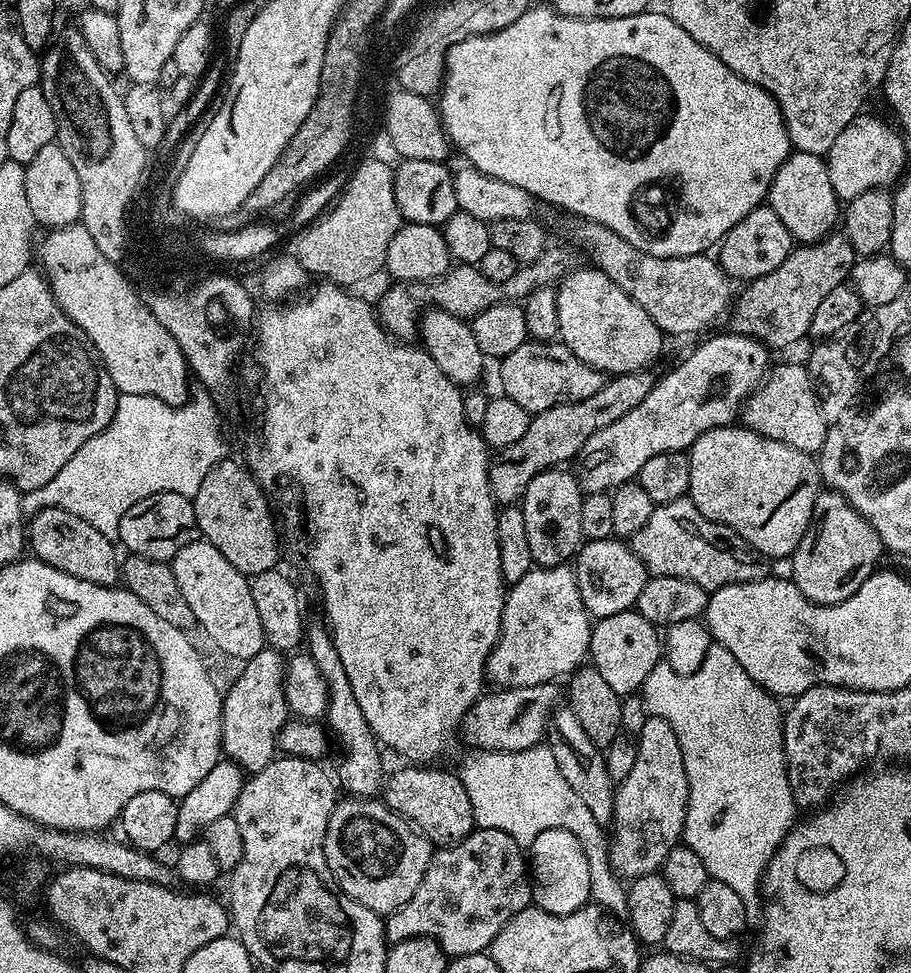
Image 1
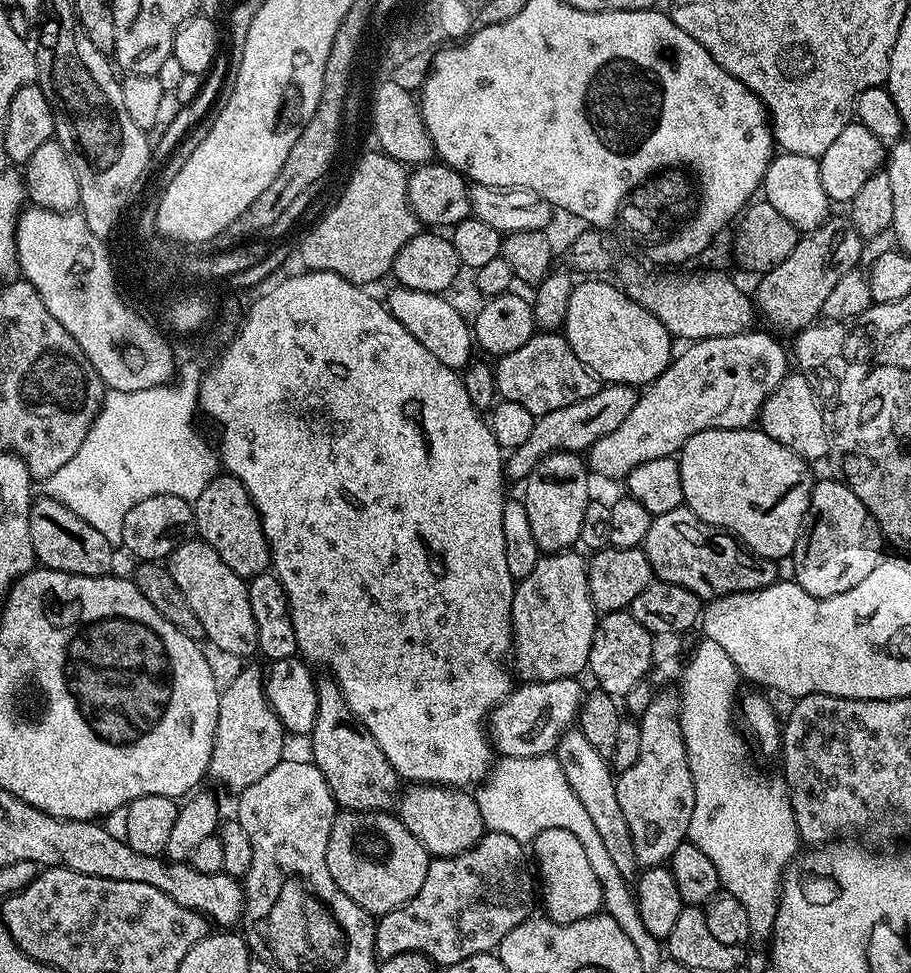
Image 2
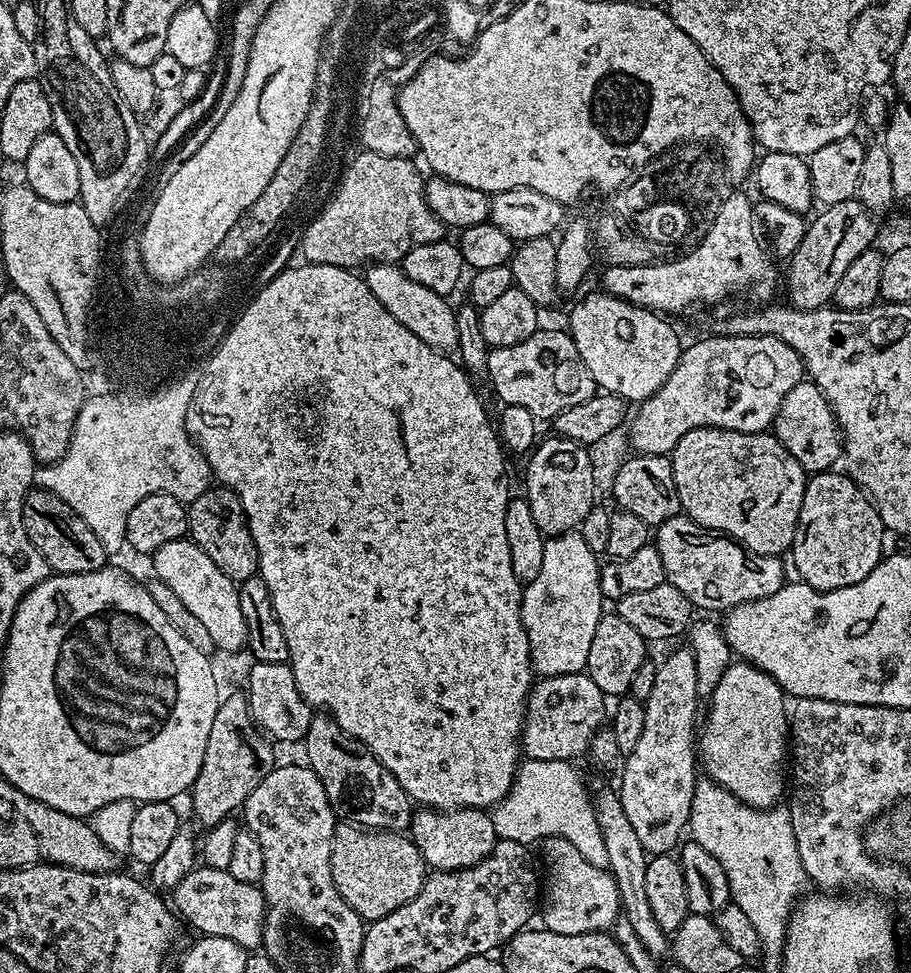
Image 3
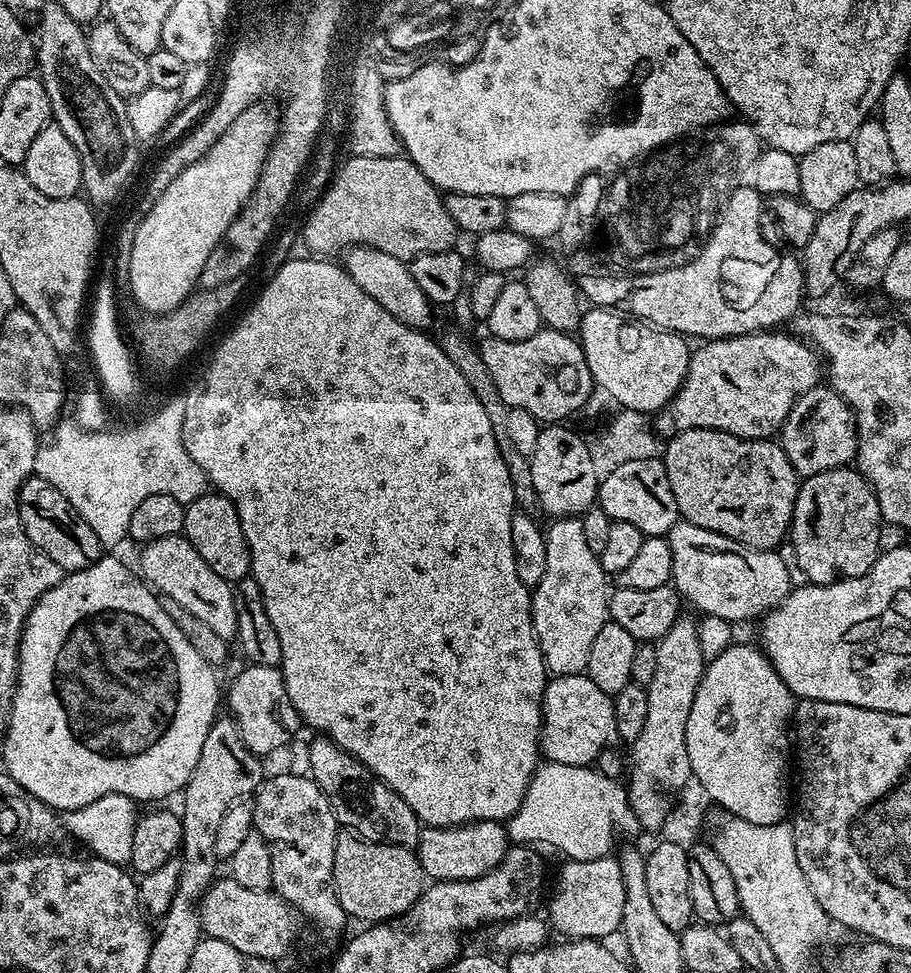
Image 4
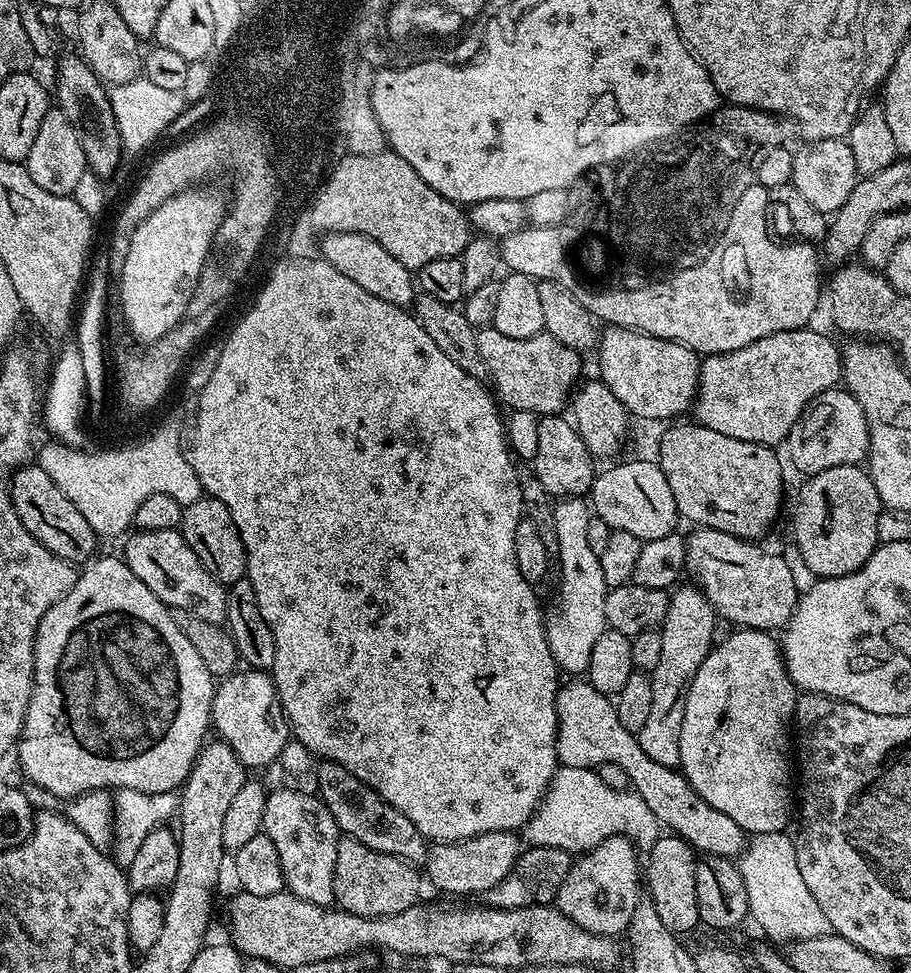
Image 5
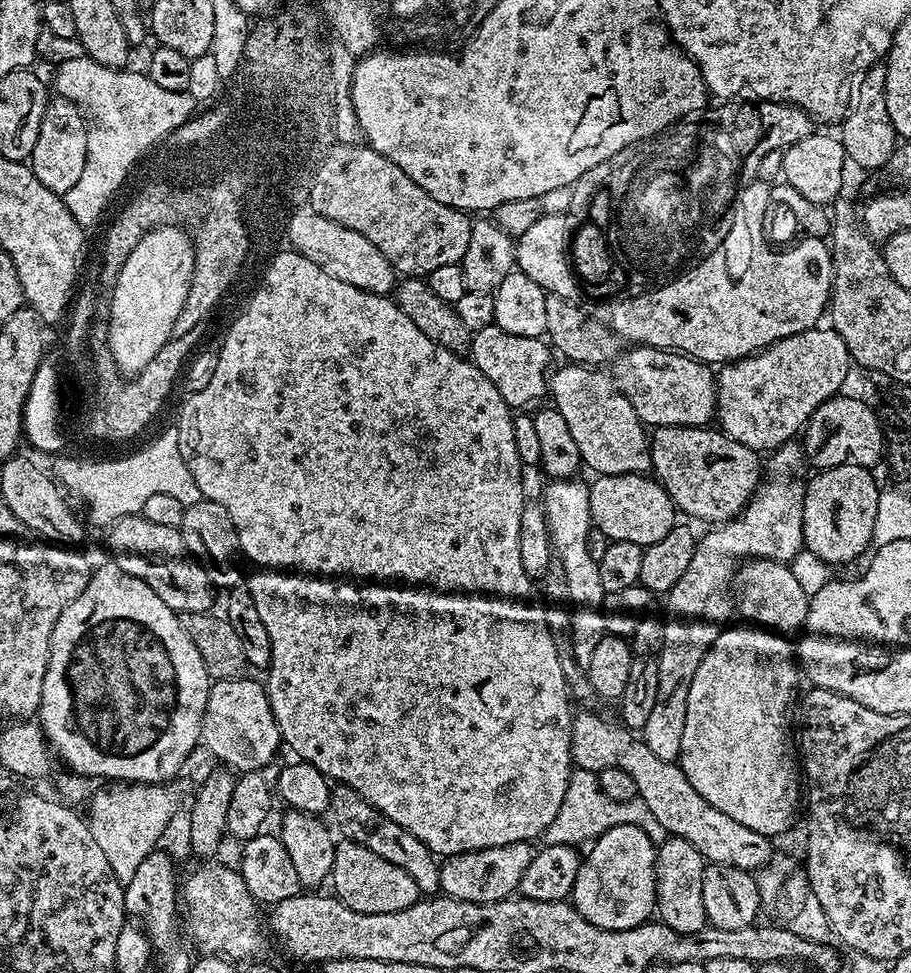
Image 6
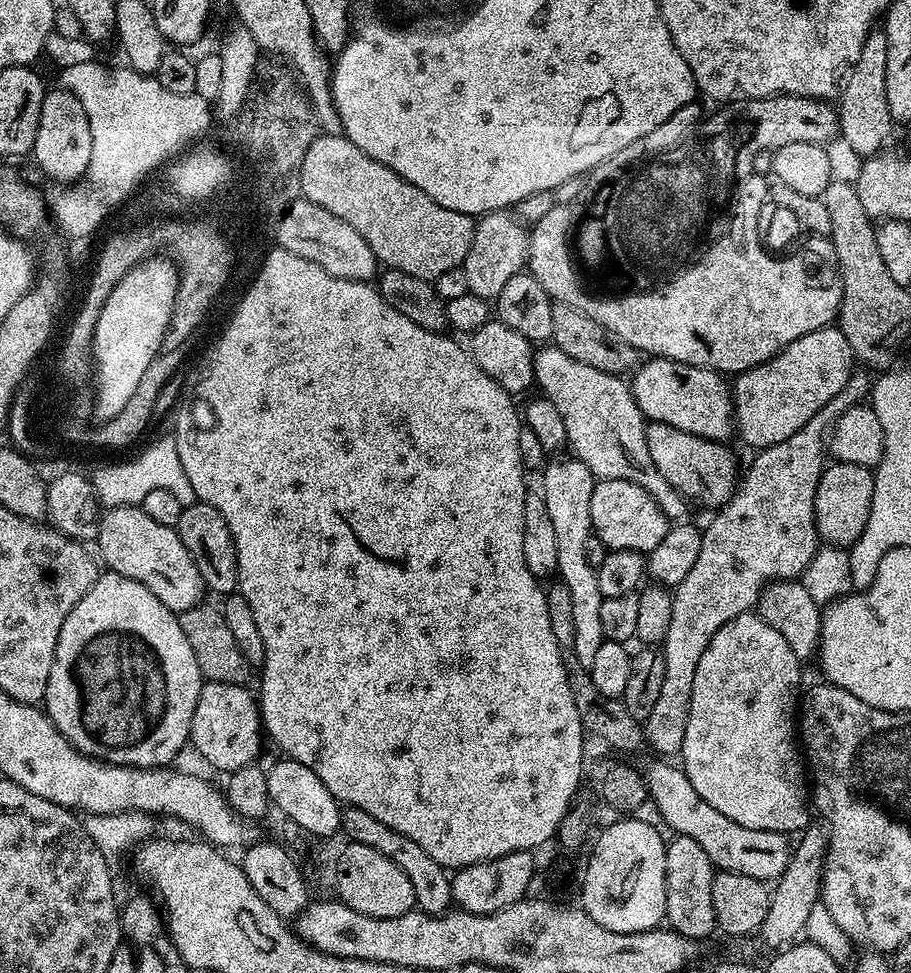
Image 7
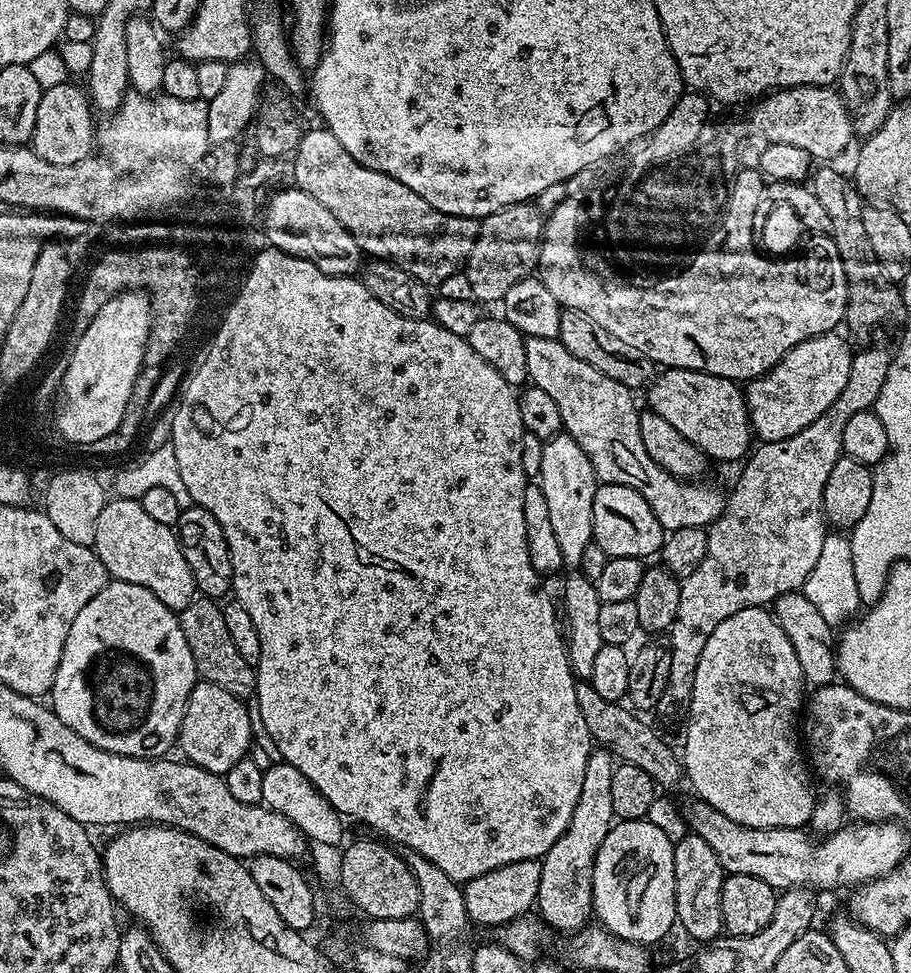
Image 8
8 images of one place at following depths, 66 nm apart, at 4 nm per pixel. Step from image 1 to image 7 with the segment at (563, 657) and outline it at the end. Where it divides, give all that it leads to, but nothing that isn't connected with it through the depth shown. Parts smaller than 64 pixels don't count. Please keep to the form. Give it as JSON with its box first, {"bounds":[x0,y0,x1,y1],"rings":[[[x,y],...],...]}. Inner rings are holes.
{"bounds":[542,460,604,669],"rings":[[[556,460],[543,469],[544,488],[542,495],[546,502],[546,510],[550,510],[550,519],[554,525],[556,540],[558,541],[558,566],[556,571],[559,579],[570,590],[570,599],[574,608],[574,649],[582,666],[588,669],[594,662],[594,653],[598,646],[602,646],[602,617],[598,610],[602,610],[604,596],[598,590],[596,570],[586,562],[586,538],[593,535],[590,522],[590,494],[594,477],[592,471],[582,461]]]}

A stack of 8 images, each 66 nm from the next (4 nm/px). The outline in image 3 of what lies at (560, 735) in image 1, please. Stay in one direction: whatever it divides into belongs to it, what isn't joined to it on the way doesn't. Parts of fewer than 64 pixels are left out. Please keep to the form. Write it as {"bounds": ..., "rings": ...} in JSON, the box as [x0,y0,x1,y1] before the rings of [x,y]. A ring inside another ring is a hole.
{"bounds":[594,788,670,957],"rings":[[[604,788],[600,793],[595,793],[594,803],[598,830],[602,830],[602,843],[606,845],[609,864],[608,872],[616,880],[622,915],[630,920],[634,932],[641,939],[646,950],[654,957],[663,957],[670,948],[670,940],[666,933],[654,922],[654,914],[650,911],[650,902],[646,895],[646,866],[650,853],[642,846],[634,826],[630,826],[630,818],[626,818],[626,810],[622,810],[619,791]]]}

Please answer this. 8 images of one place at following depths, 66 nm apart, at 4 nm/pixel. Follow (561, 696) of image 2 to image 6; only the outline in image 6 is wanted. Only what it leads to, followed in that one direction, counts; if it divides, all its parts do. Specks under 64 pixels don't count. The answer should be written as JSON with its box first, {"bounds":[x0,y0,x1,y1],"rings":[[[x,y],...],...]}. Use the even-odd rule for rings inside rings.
{"bounds":[572,711,774,873],"rings":[[[577,711],[572,721],[572,762],[582,772],[598,774],[611,768],[626,770],[626,774],[634,778],[638,797],[646,802],[667,835],[686,838],[708,864],[734,866],[755,873],[774,859],[773,841],[769,837],[758,834],[758,830],[750,830],[750,826],[742,826],[742,822],[734,822],[734,818],[710,806],[710,802],[690,786],[690,778],[686,778],[677,761],[658,758],[643,738],[619,722],[611,724],[596,712]]]}

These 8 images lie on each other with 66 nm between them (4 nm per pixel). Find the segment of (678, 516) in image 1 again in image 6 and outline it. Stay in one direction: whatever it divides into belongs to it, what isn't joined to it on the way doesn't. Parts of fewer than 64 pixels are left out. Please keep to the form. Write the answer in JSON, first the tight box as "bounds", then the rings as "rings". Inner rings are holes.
{"bounds":[734,558,810,634],"rings":[[[749,558],[739,565],[734,577],[734,608],[737,613],[745,616],[745,621],[753,625],[769,629],[777,634],[799,633],[806,622],[810,597],[802,590],[801,584],[794,578],[787,563],[778,560],[761,560]]]}

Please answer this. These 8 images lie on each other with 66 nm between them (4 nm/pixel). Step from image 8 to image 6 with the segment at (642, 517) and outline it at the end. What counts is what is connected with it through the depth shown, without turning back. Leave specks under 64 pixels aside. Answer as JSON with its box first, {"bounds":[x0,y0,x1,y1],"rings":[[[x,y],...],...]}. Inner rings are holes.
{"bounds":[588,472,678,546],"rings":[[[631,472],[613,476],[597,475],[595,479],[588,490],[592,527],[602,530],[609,541],[621,540],[647,546],[666,538],[666,534],[676,527],[678,509],[659,480],[651,475]]]}

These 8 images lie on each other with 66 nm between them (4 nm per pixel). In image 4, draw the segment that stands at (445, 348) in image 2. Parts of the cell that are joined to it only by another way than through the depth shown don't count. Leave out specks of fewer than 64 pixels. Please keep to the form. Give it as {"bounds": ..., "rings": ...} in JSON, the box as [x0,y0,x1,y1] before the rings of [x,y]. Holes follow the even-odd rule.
{"bounds":[342,244,434,329],"rings":[[[358,244],[343,253],[342,267],[353,282],[366,290],[366,294],[370,294],[374,302],[394,314],[396,320],[410,325],[411,328],[431,329],[434,305],[426,298],[426,294],[422,294],[422,290],[418,290],[411,267],[405,261],[394,258],[394,254],[386,254],[386,250]]]}

